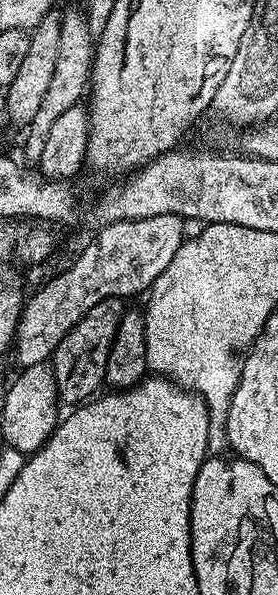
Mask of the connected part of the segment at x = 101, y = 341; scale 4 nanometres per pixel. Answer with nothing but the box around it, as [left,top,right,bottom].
[51,297,127,405]

